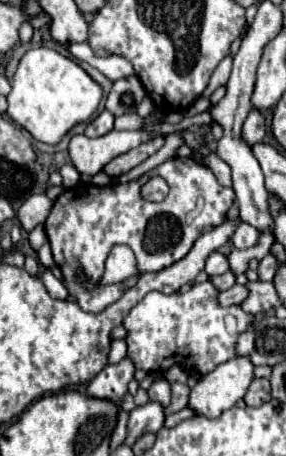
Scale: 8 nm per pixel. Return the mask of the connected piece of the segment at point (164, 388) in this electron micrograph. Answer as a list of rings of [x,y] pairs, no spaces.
[[[157,379],[151,387],[149,387],[149,399],[161,403],[163,407],[167,407],[171,403],[171,387],[165,379]]]

